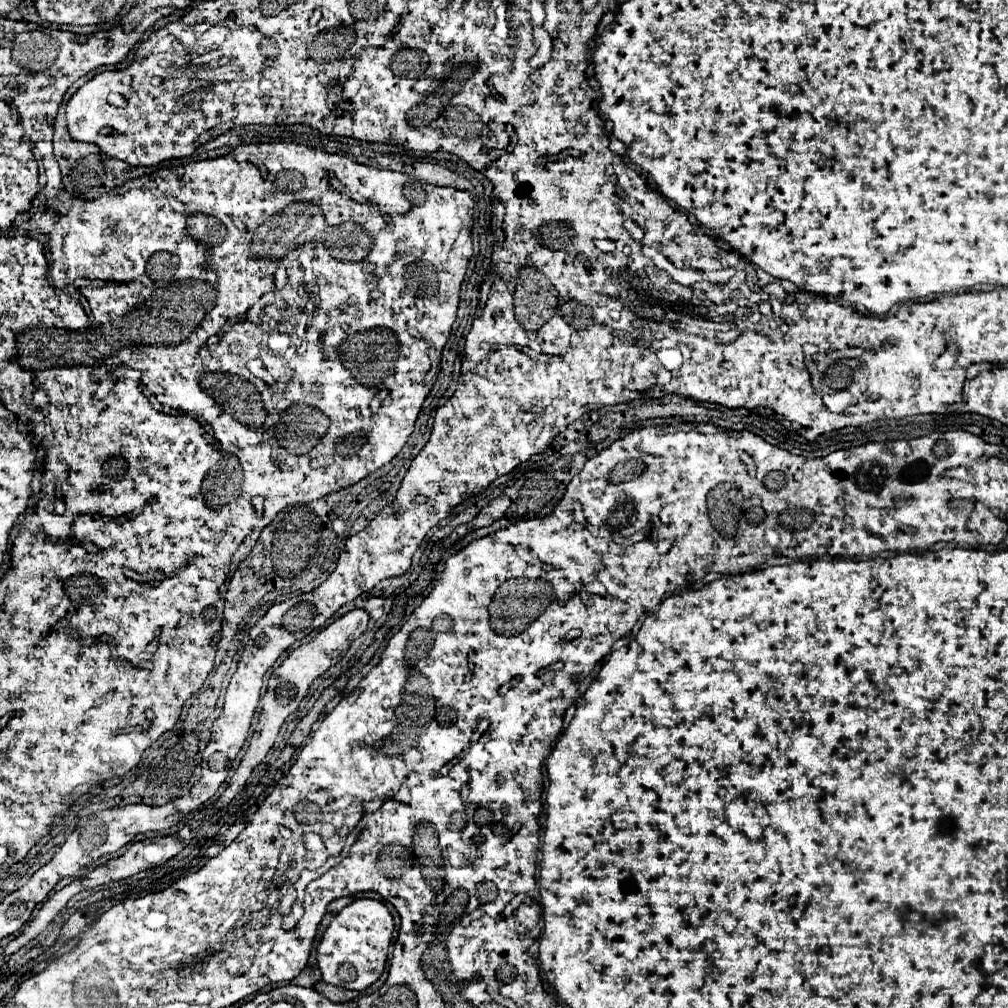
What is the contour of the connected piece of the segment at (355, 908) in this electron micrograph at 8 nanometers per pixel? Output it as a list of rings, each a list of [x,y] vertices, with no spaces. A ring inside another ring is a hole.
[[[359,898],[345,906],[331,920],[317,950],[317,964],[323,974],[323,980],[327,984],[351,990],[365,990],[367,986],[371,986],[385,970],[393,928],[395,924],[391,912],[379,900]]]

